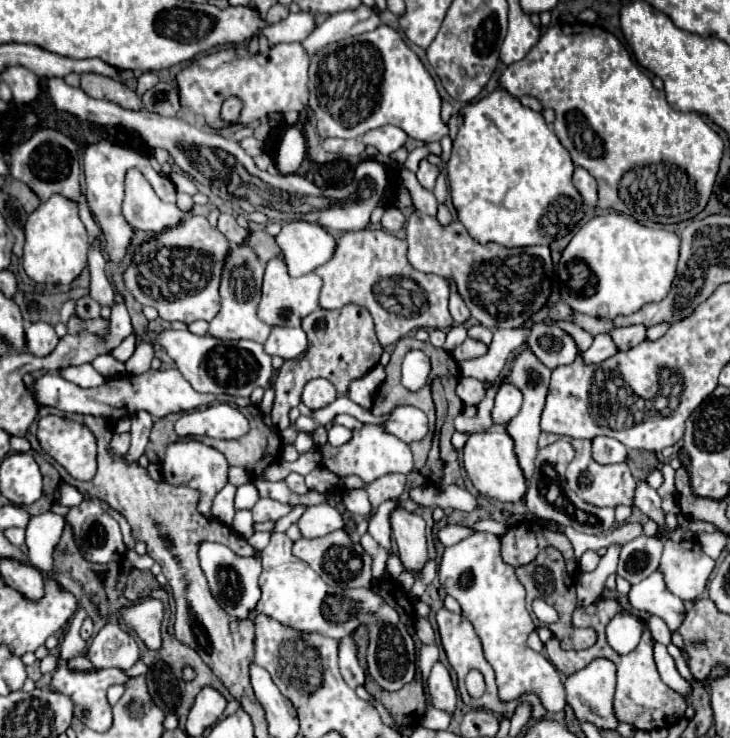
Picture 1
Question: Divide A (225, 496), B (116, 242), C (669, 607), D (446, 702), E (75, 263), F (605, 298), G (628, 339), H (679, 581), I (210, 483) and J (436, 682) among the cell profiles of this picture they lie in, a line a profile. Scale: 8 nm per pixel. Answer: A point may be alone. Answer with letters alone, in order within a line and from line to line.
A
B
C
D J
E
F
G
H
I

